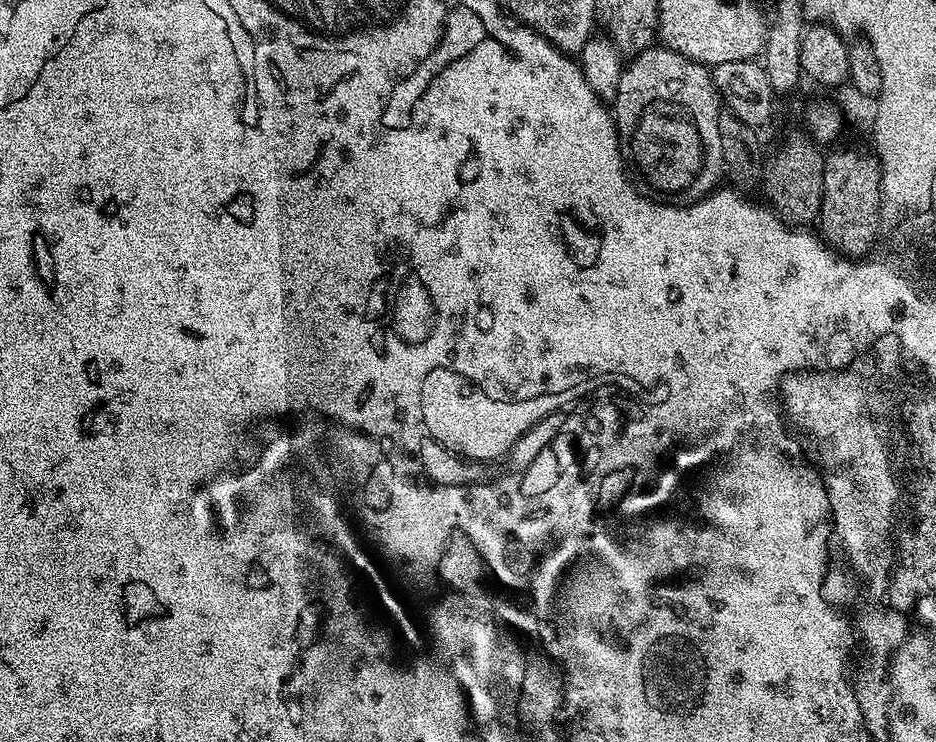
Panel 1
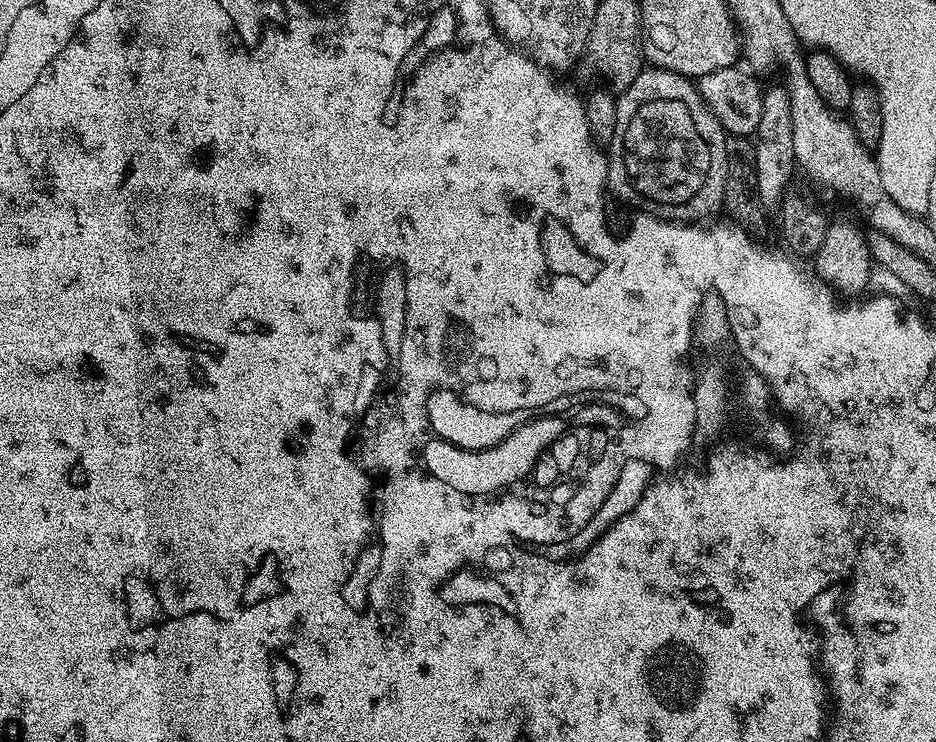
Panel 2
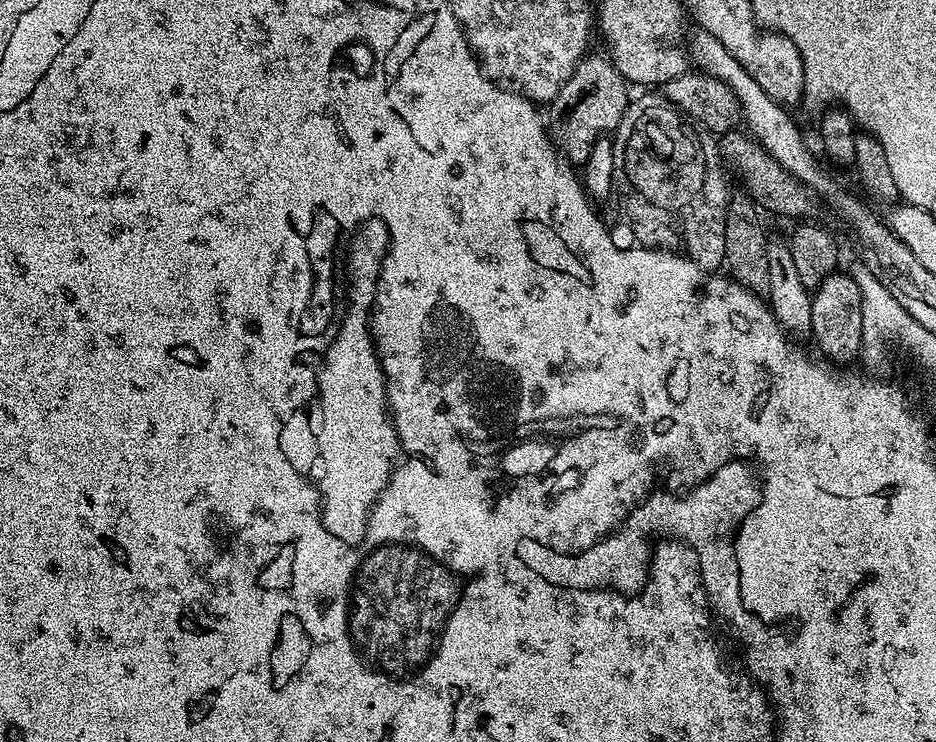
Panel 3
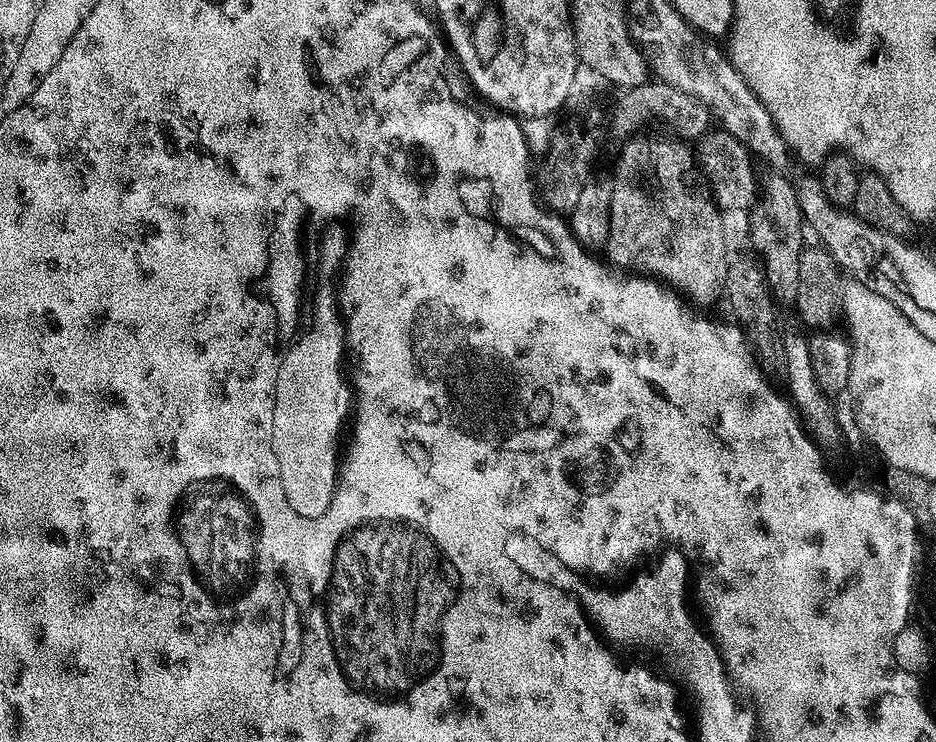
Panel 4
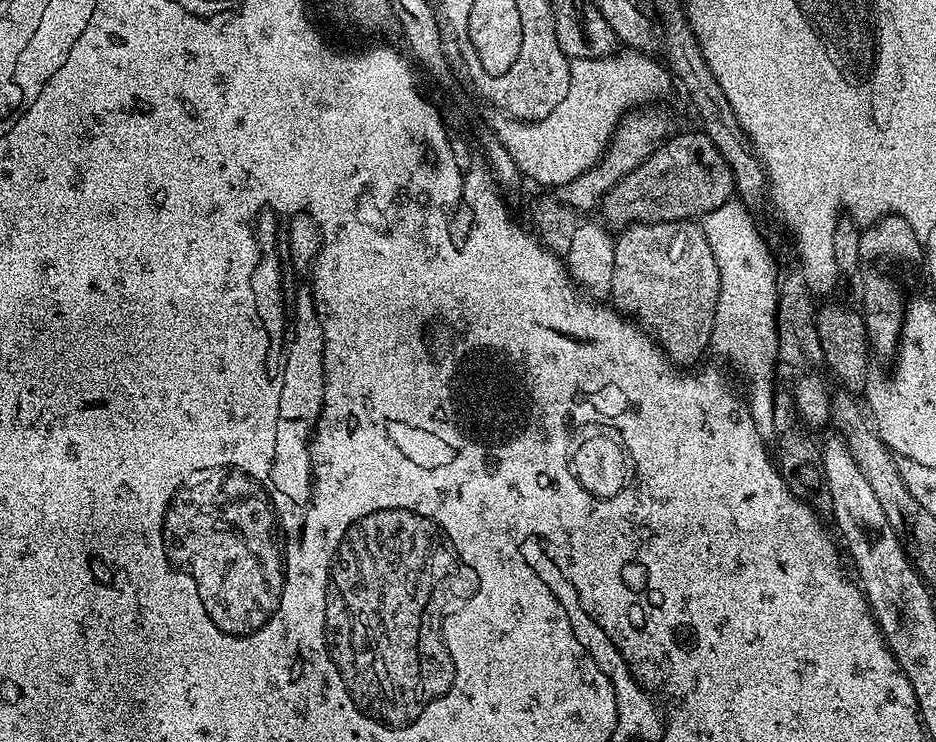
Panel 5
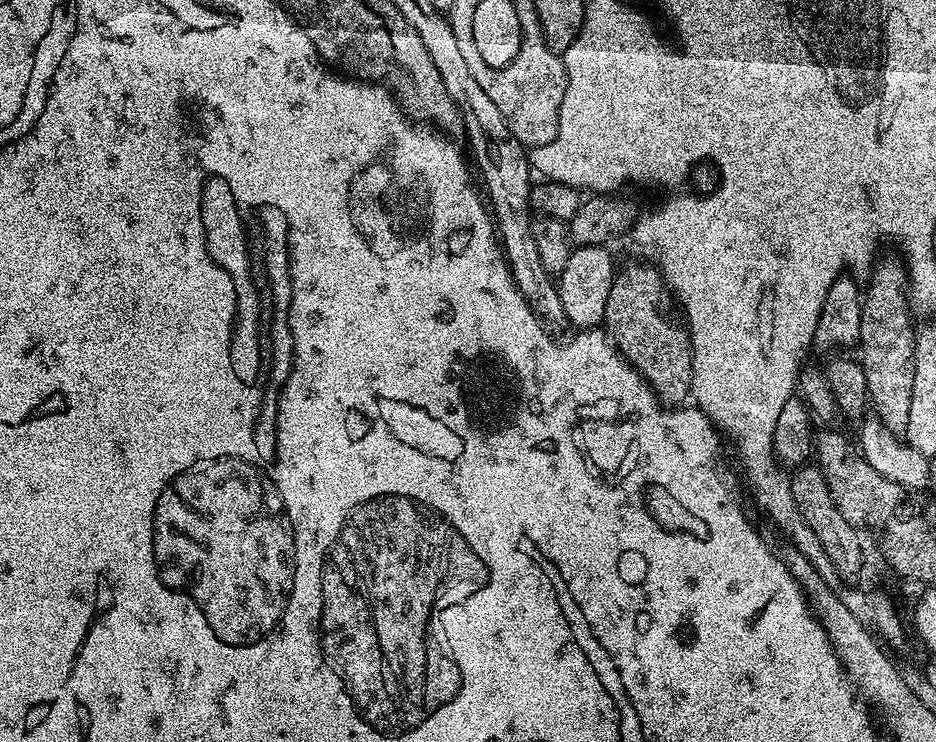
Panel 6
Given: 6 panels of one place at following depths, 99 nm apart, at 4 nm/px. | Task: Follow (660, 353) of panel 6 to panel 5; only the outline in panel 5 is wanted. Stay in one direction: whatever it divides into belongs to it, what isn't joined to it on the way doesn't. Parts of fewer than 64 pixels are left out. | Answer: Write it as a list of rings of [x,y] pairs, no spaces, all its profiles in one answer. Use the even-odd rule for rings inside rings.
[[[674,220],[653,224],[631,224],[616,236],[611,303],[616,311],[638,322],[640,327],[659,344],[660,349],[673,364],[688,366],[684,364],[690,364],[698,359],[700,352],[709,351],[711,334],[716,323],[719,293],[718,262],[699,223]]]

